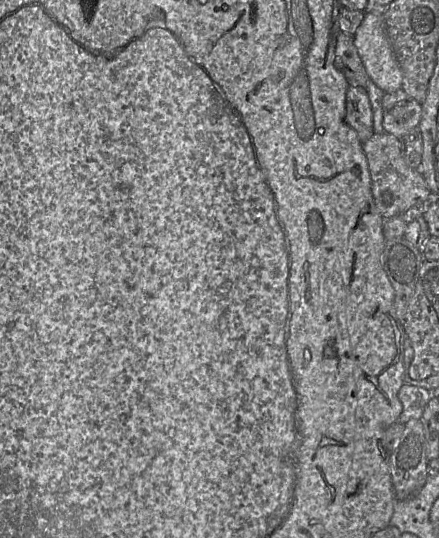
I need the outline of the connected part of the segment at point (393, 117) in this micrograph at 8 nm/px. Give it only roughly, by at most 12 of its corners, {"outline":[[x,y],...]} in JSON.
{"outline":[[402,89],[382,97],[383,129],[418,128],[422,104]]}

